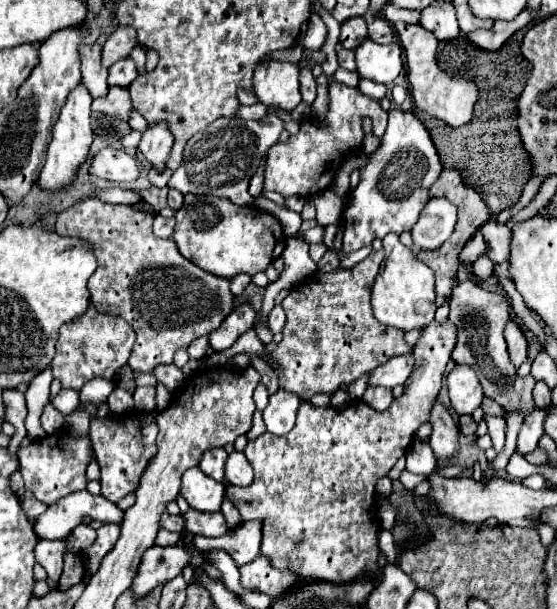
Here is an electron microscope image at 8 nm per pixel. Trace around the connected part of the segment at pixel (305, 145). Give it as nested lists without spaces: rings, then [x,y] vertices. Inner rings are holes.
[[[330,81],[328,87],[330,107],[326,115],[326,125],[318,125],[316,121],[306,121],[300,125],[298,135],[290,135],[286,143],[276,143],[268,149],[268,159],[264,167],[264,191],[276,191],[284,197],[300,195],[312,197],[318,191],[326,189],[340,163],[351,153],[351,149],[359,149],[364,137],[364,119],[370,121],[372,133],[382,137],[386,131],[388,113],[380,107],[378,101],[362,95],[358,89],[350,89],[338,81]]]

